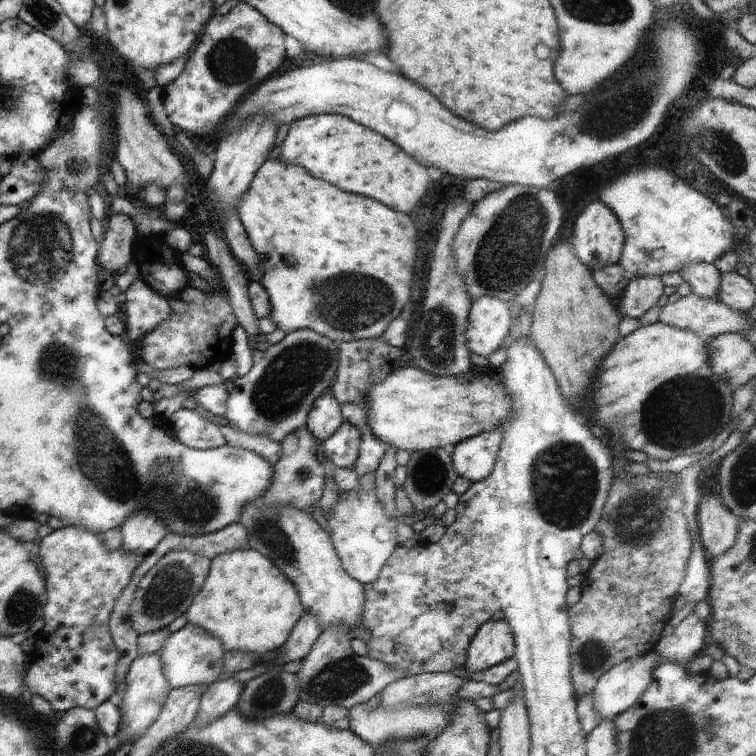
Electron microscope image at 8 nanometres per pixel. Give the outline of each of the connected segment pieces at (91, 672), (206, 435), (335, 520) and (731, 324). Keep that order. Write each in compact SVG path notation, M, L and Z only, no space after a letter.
M73 525L54 529L51 534L41 538L39 547L42 568L47 574L47 603L42 614L46 626L43 626L43 631L44 634L62 634L62 652L40 652L40 656L31 662L24 682L31 694L42 696L59 715L76 707L93 710L116 692L115 679L120 652L112 640L108 620L114 612L116 600L122 596L132 574L144 562L146 555L126 552L123 547L110 551L100 534Z
M181 408L174 412L168 427L182 444L196 450L210 450L227 444L219 425L203 418L194 409Z
M364 488L340 491L337 502L328 513L330 538L334 548L340 556L342 568L362 584L370 583L380 574L388 557L399 545L396 532L398 522L394 517L388 516L378 502L374 492L366 492Z
M690 293L687 296L680 297L674 303L667 303L660 307L658 312L658 321L670 325L671 327L681 328L694 332L702 342L720 336L724 333L741 333L743 335L748 328L752 328L754 323L748 318L747 313L741 313L728 308L724 302L716 298L708 298Z

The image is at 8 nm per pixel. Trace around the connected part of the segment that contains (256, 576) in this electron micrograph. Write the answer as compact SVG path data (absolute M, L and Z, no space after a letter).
M249 546L216 555L210 563L202 590L185 612L187 622L216 636L226 651L264 654L285 642L304 606L292 582L263 554Z

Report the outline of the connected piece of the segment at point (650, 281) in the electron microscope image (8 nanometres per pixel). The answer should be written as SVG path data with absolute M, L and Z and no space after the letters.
M634 276L626 285L618 311L624 317L640 318L656 305L664 287L658 276Z

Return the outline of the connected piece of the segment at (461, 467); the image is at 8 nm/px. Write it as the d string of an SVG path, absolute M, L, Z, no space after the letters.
M498 427L456 444L451 457L458 476L472 482L484 480L494 468L502 439L503 429Z

